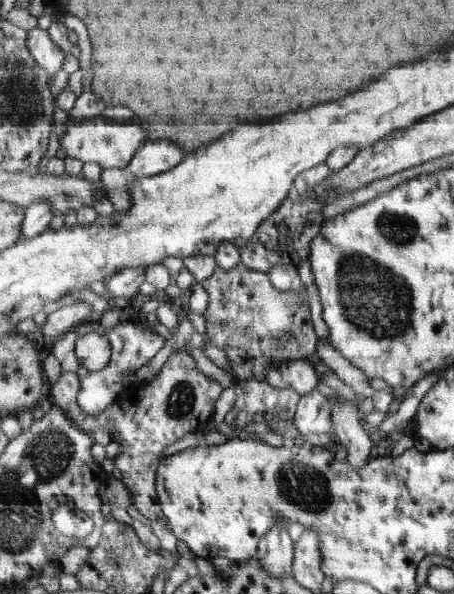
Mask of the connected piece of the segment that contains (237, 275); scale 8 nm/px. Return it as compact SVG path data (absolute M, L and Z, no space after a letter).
M241 261L230 270L217 266L216 271L201 284L209 295L208 306L204 313L207 319L207 330L203 336L206 341L226 352L234 367L232 371L236 381L242 379L264 381L271 367L278 367L280 363L304 360L312 353L317 353L319 337L315 333L310 303L303 304L298 292L280 291L271 282L269 274L250 269Z

